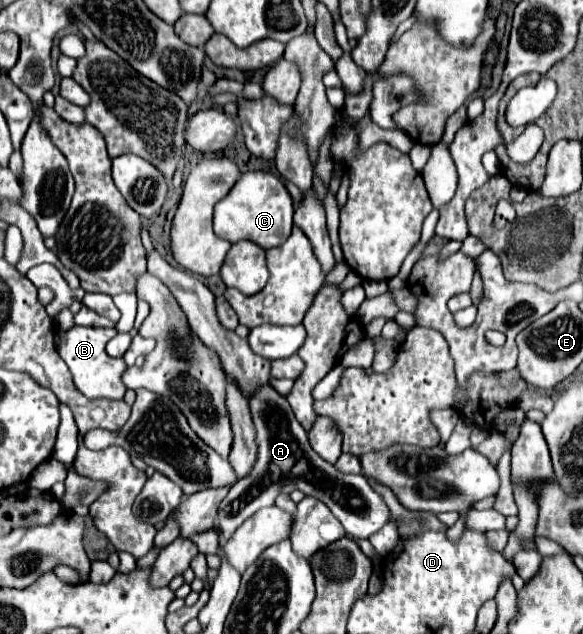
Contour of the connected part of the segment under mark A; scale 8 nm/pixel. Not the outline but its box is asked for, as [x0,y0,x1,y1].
[217,383,389,539]

